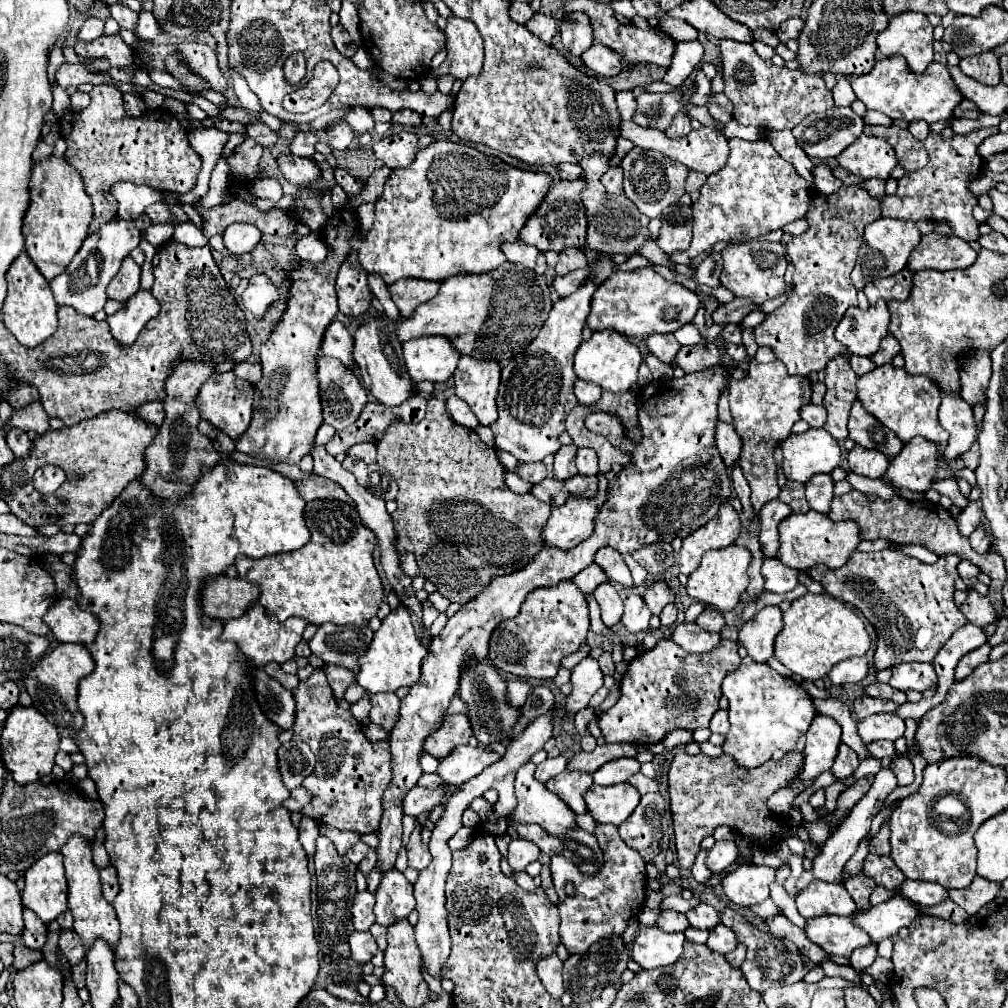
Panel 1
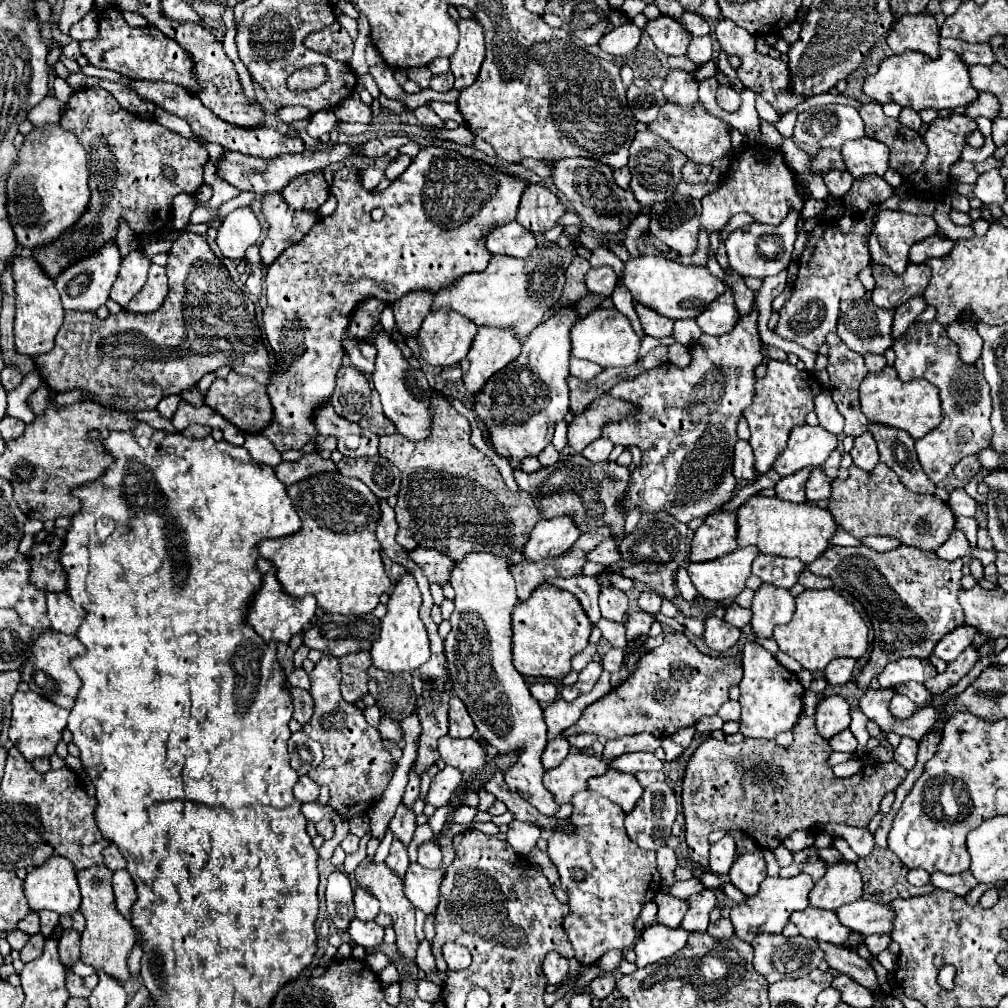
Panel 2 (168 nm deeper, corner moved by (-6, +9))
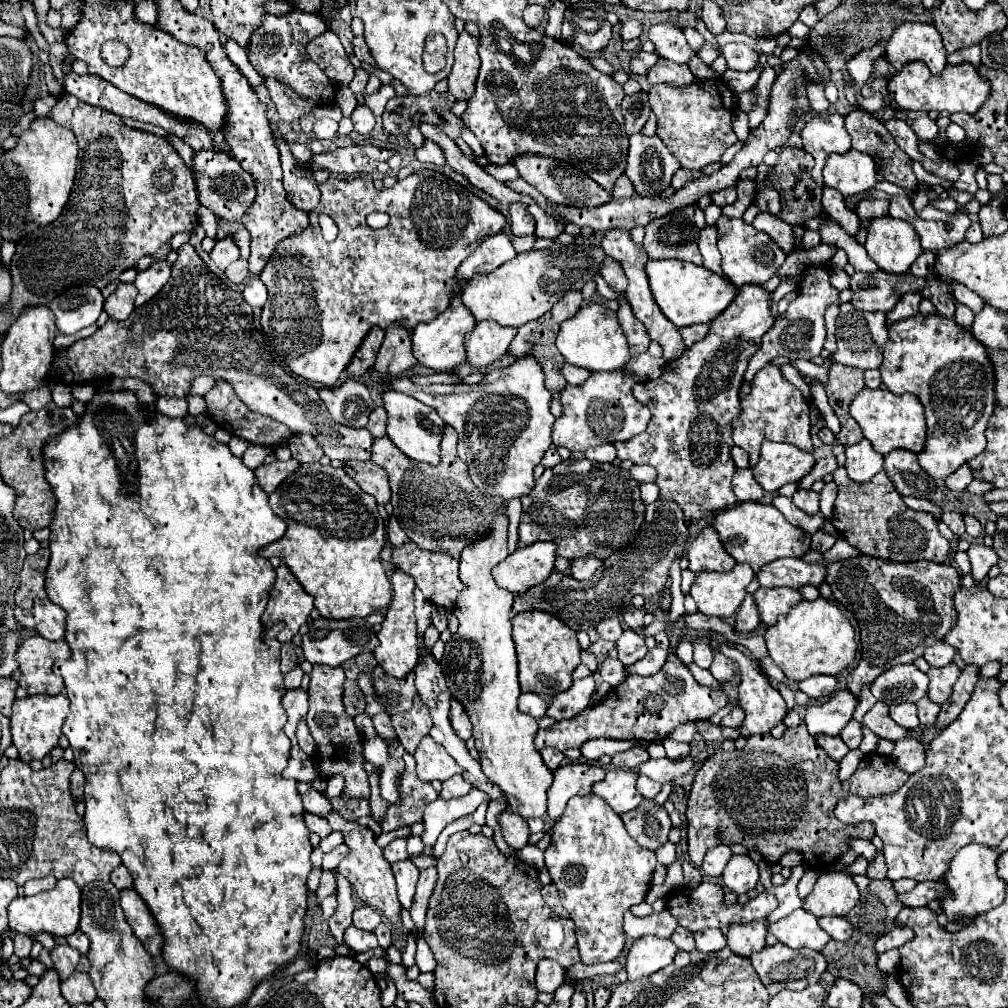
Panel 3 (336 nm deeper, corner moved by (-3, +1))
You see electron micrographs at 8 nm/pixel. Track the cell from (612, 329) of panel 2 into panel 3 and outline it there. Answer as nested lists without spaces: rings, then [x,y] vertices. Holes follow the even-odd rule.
[[[603,304],[581,306],[579,312],[573,318],[565,320],[561,324],[561,330],[559,330],[559,336],[557,336],[557,348],[559,348],[559,352],[565,356],[565,360],[569,364],[583,366],[583,368],[587,368],[591,372],[619,370],[631,358],[629,342],[627,342],[627,336],[623,334],[623,330],[621,330],[621,326],[617,322],[617,314],[611,312]]]

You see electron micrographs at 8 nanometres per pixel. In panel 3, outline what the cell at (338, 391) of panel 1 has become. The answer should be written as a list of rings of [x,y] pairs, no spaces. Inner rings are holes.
[[[347,378],[339,386],[321,388],[319,396],[325,402],[333,420],[351,428],[363,428],[373,410],[369,388],[353,378]]]

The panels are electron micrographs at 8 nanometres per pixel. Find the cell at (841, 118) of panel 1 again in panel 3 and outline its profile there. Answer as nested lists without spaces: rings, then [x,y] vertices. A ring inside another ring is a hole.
[[[813,114],[801,130],[803,148],[815,158],[815,172],[821,172],[829,154],[851,150],[851,140],[841,114]]]

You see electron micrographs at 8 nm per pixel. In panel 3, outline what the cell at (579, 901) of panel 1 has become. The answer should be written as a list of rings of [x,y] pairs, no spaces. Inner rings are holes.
[[[593,794],[569,800],[563,816],[553,826],[551,844],[545,850],[545,866],[559,890],[563,908],[575,922],[583,964],[601,964],[619,958],[625,948],[623,916],[633,904],[645,900],[655,864],[655,852],[645,852],[645,848],[633,844],[621,816],[605,800]]]

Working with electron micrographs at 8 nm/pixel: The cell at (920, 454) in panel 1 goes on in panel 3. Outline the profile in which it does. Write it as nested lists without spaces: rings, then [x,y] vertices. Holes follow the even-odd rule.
[[[921,312],[909,320],[901,320],[901,324],[889,326],[889,342],[883,348],[883,364],[881,364],[883,384],[893,394],[913,392],[919,396],[925,406],[927,418],[927,442],[925,448],[917,454],[919,466],[935,480],[945,480],[953,474],[961,464],[973,460],[985,450],[985,428],[995,408],[995,378],[993,366],[985,356],[985,346],[975,340],[969,332],[961,330],[955,324],[955,318],[943,318],[939,314],[923,316]]]

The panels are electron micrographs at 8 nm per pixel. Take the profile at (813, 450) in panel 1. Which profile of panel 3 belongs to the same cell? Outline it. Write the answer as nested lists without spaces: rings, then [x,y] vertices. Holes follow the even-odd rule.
[[[765,442],[761,446],[759,464],[753,468],[755,480],[763,490],[775,492],[777,488],[801,480],[815,466],[813,452],[805,452],[793,444]]]

